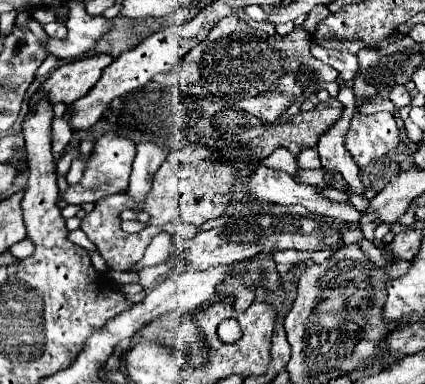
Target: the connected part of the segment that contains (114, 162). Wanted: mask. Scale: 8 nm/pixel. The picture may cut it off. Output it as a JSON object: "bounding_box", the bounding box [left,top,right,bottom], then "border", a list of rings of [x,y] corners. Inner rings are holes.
{"bounding_box":[63,132,137,204],"border":[[[107,132],[103,134],[95,148],[93,148],[93,154],[87,162],[87,170],[83,172],[83,178],[75,184],[75,186],[69,186],[69,190],[63,194],[63,200],[67,204],[85,204],[85,202],[97,202],[109,194],[115,194],[115,192],[123,192],[127,190],[127,182],[129,182],[129,174],[131,174],[131,164],[135,160],[135,150],[137,150],[137,144],[133,140],[129,140],[127,136],[119,134],[119,132]]]}

